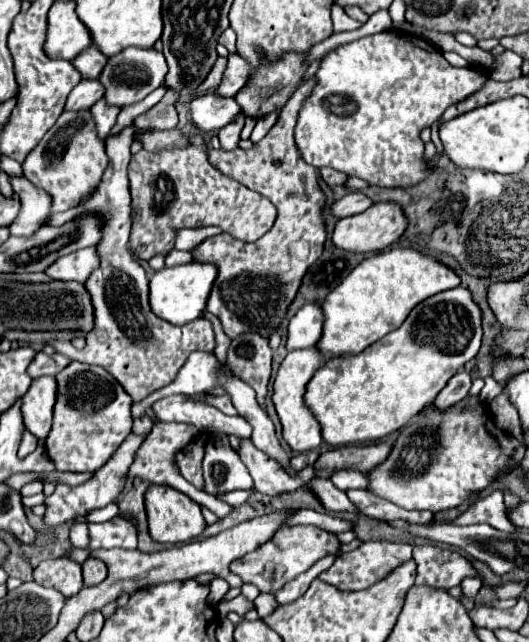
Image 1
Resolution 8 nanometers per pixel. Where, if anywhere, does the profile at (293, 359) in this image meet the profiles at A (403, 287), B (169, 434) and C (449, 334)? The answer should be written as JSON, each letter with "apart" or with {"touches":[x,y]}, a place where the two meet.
{"A":{"touches":[320,353]},"B":"apart","C":{"touches":[306,404]}}

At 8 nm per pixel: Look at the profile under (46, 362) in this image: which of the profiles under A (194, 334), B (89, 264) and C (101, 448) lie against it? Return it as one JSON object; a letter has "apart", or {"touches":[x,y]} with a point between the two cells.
{"A":{"touches":[64,355]},"B":"apart","C":{"touches":[63,369]}}

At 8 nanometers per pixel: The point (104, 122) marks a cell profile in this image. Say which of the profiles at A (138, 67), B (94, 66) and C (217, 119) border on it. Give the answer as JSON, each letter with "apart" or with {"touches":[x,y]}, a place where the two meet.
{"A":{"touches":[111,105]},"B":"apart","C":"apart"}

